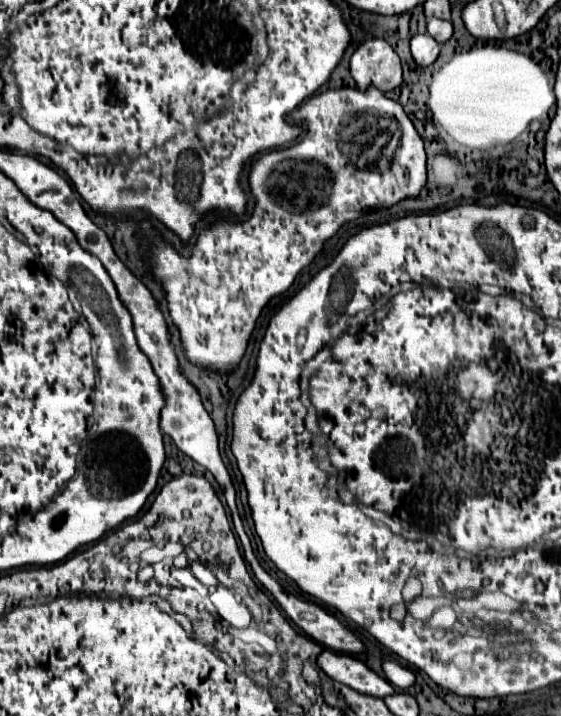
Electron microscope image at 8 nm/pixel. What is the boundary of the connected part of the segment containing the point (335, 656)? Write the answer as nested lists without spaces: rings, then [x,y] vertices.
[[[324,650],[318,656],[316,664],[328,678],[332,678],[334,682],[340,682],[360,694],[374,696],[374,698],[384,698],[384,696],[394,694],[394,688],[388,680],[374,674],[364,662],[356,660],[350,654]]]

